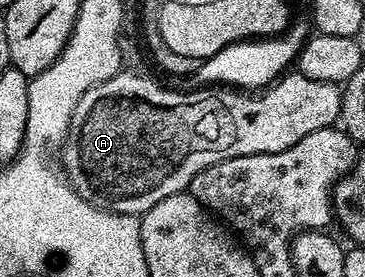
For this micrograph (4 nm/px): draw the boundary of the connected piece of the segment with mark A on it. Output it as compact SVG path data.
M121 73L91 87L81 97L68 122L68 136L59 148L63 174L72 188L90 205L119 215L143 216L158 201L187 192L192 179L202 169L243 155L278 153L298 145L306 133L326 129L337 122L334 87L299 73L277 78L265 95L241 93L236 89L197 89L192 92L168 91L156 79Z

